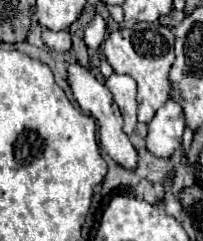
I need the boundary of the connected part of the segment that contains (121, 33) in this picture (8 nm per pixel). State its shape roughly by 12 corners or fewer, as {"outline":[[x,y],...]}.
{"outline":[[160,22],[118,28],[104,56],[138,84],[138,122],[170,96],[174,34]]}

